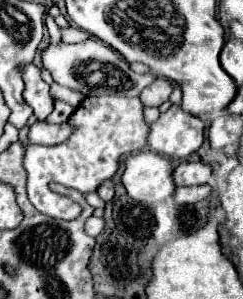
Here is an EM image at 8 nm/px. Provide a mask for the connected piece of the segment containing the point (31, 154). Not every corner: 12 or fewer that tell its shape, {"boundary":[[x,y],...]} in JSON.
{"boundary":[[89,96],[69,140],[27,146],[33,202],[59,182],[95,190],[145,148],[139,98]]}

